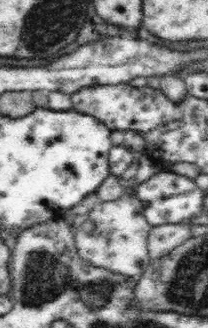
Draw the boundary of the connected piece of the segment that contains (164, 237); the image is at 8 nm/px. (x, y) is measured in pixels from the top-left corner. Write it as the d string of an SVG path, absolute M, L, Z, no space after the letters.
M162 224L153 226L148 234L148 247L153 260L164 257L175 247L186 243L192 237L190 224Z

